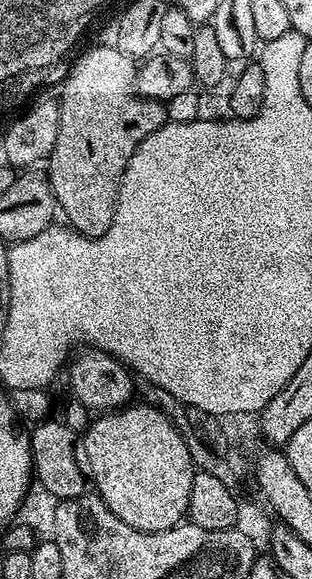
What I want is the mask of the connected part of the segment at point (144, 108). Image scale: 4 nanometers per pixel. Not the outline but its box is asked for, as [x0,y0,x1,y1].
[46,46,166,238]

